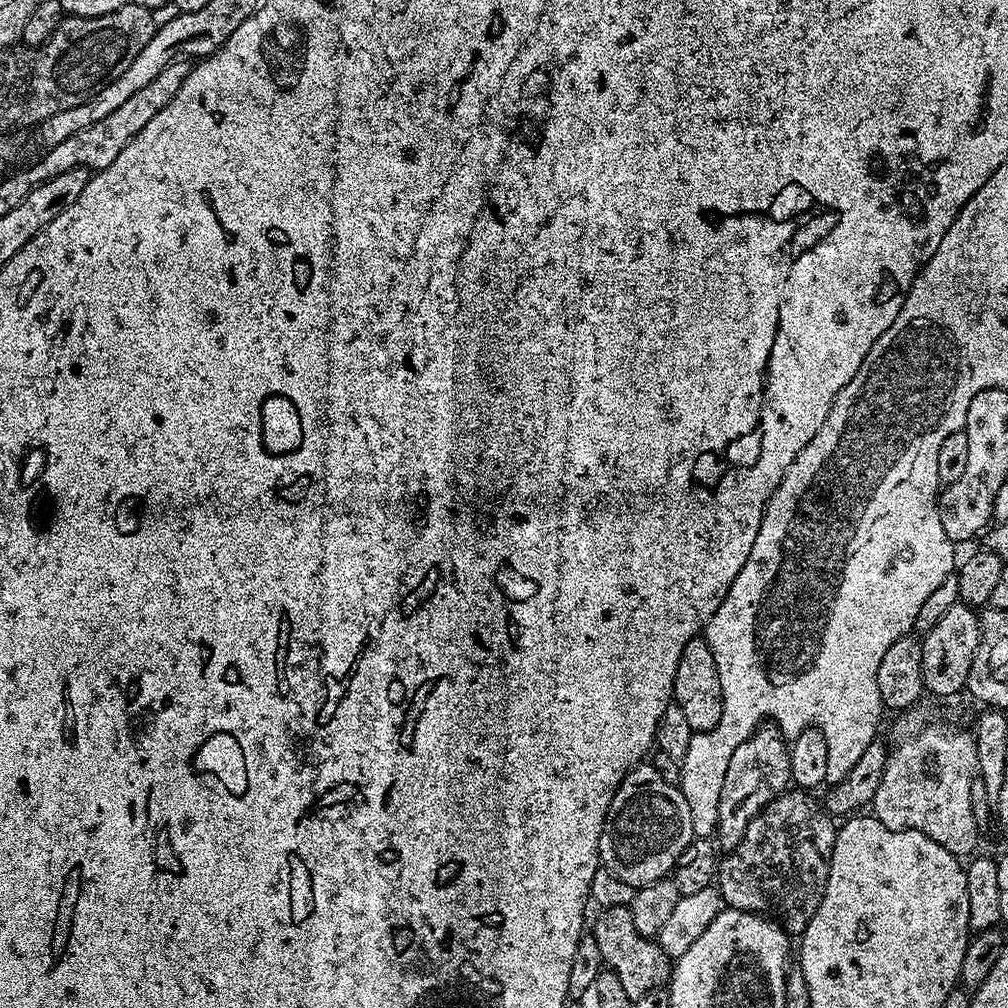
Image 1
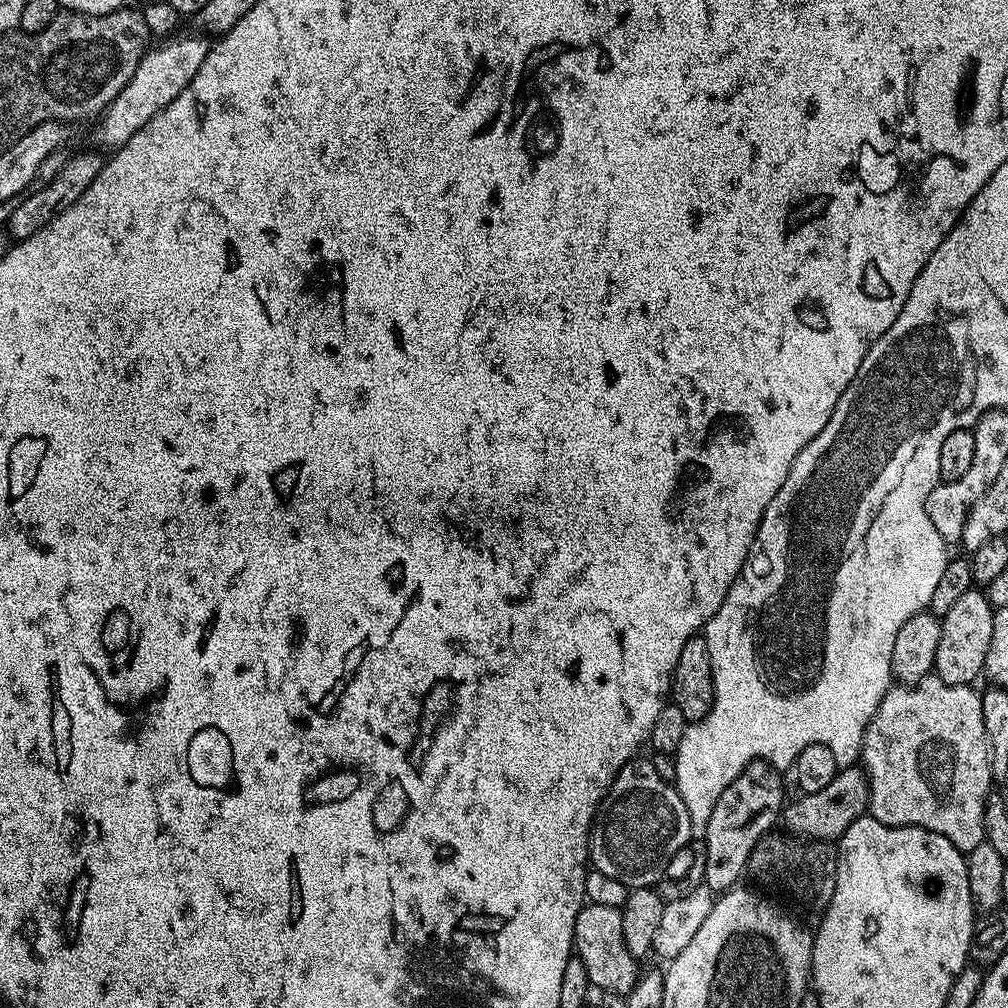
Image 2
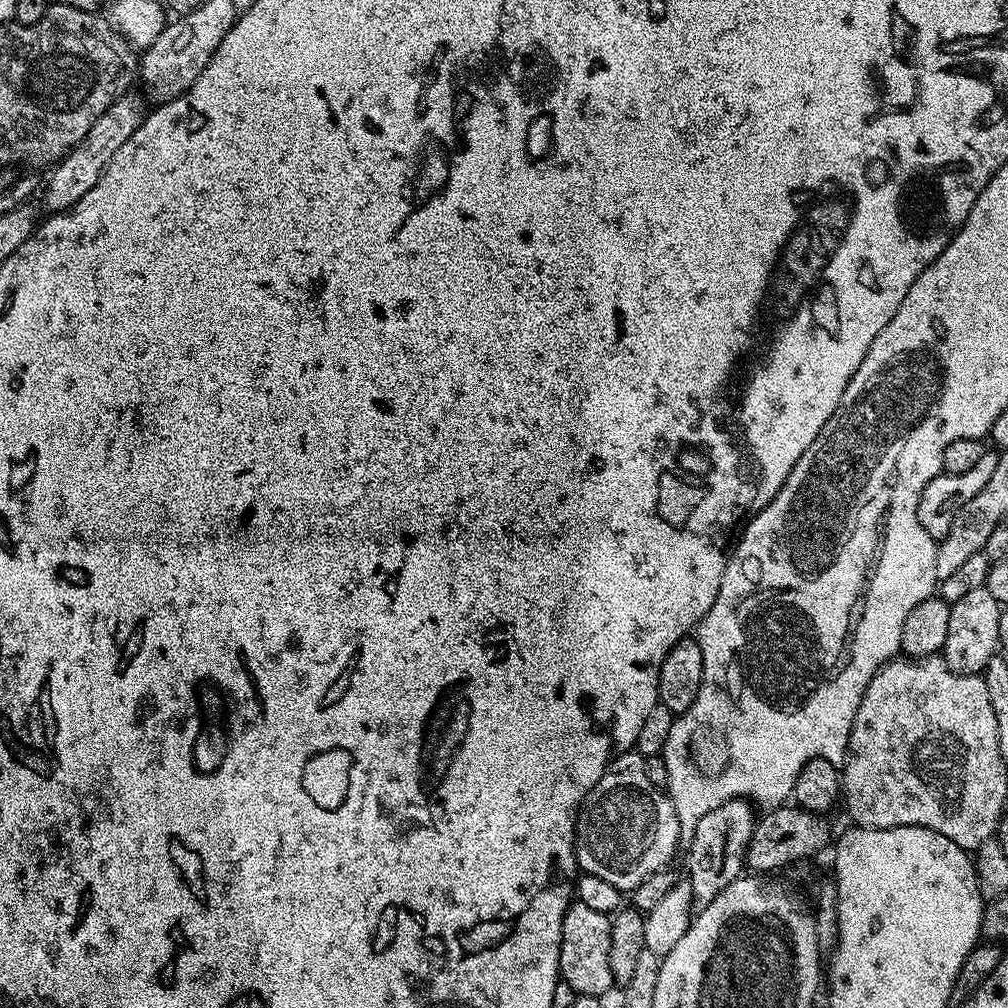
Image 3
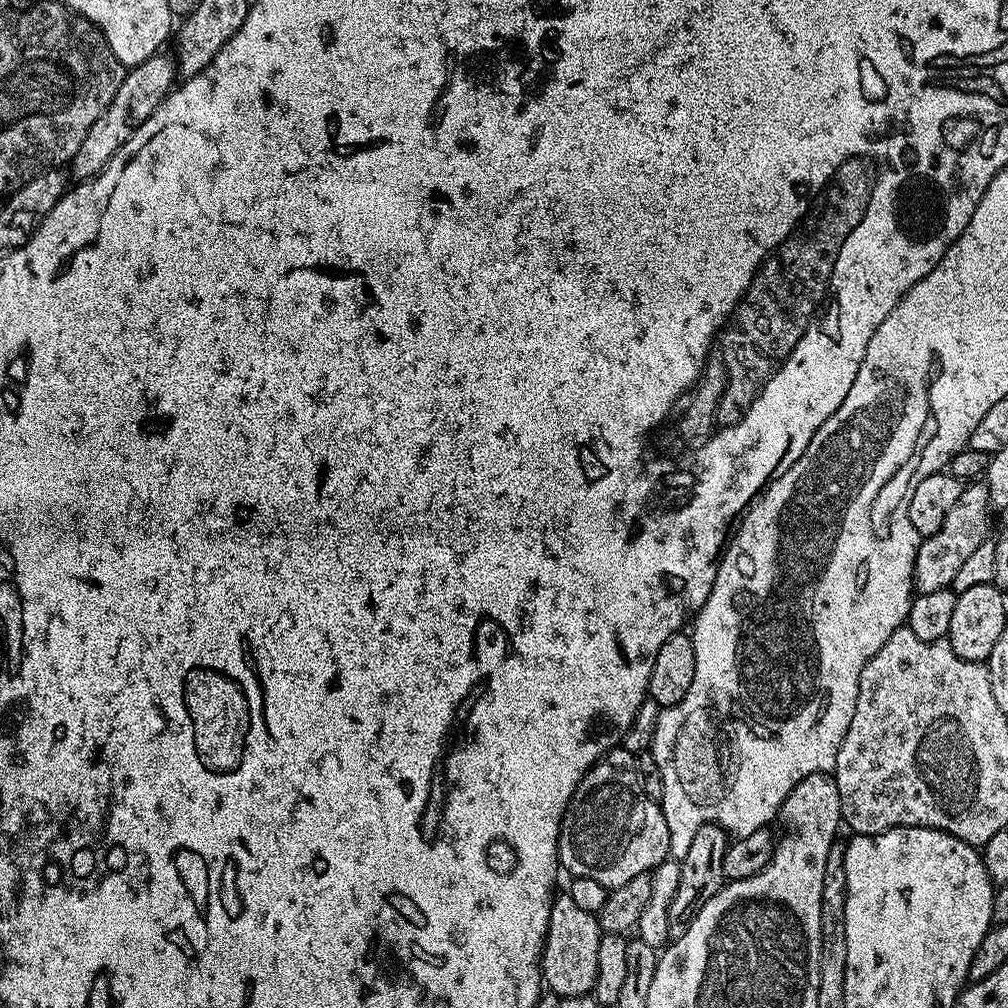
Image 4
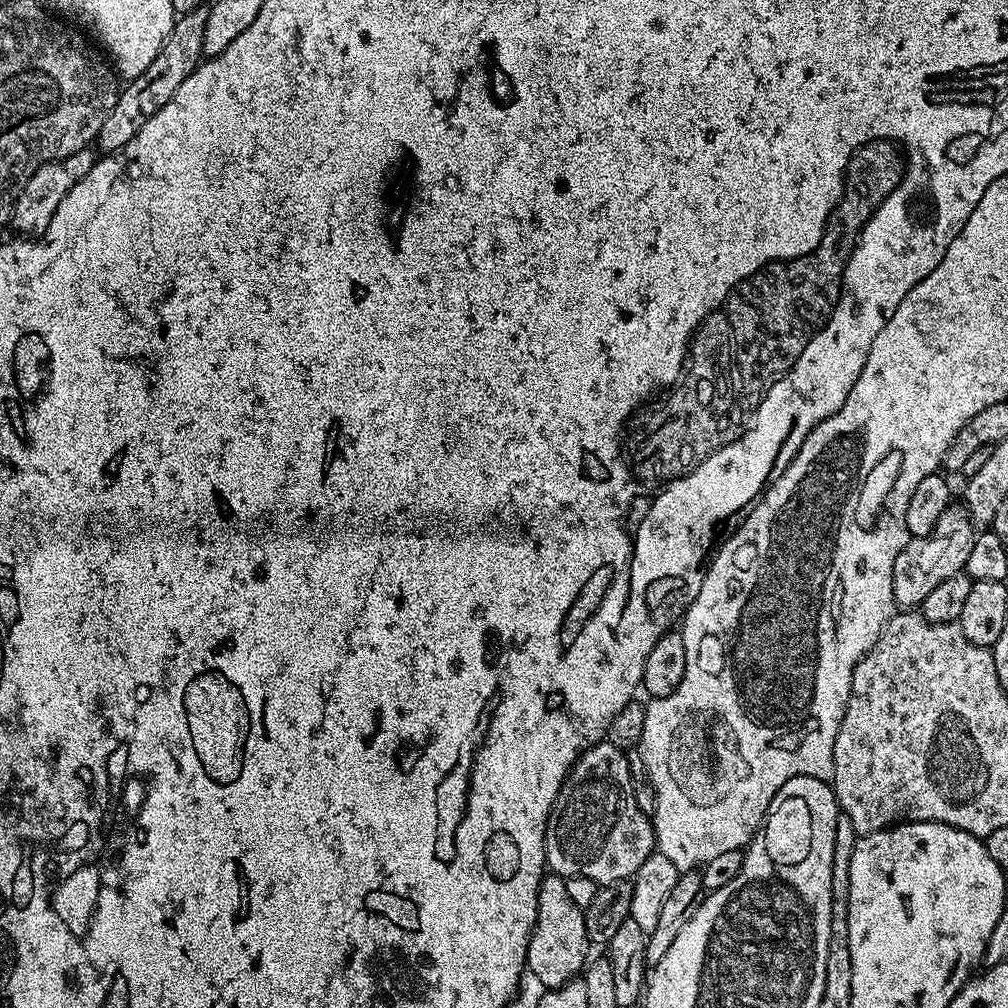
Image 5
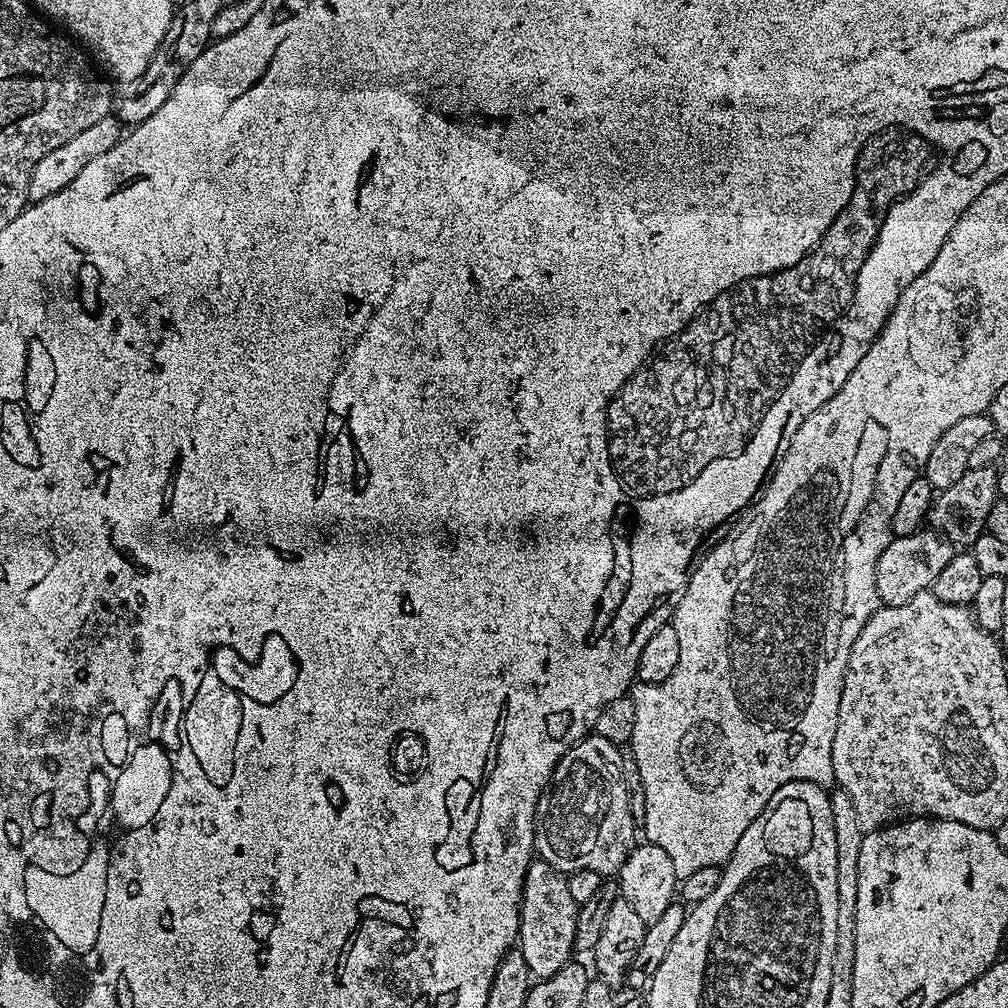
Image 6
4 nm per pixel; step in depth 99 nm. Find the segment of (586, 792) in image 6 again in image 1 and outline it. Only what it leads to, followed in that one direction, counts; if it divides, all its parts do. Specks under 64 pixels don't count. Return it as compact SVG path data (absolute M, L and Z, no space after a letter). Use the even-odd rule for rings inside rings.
M641 762L635 768L628 769L626 778L610 802L606 826L600 835L600 863L607 872L622 878L622 882L631 888L644 888L647 884L665 879L675 869L682 850L686 850L693 839L690 806L686 806L686 798L679 787L666 782L666 778L662 778L651 763Z

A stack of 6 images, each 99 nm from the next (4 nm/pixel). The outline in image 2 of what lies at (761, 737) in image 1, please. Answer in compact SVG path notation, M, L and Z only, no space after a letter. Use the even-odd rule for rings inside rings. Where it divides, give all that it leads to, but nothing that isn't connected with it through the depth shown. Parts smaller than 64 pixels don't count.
M755 760L719 795L702 837L706 850L704 884L713 893L728 891L739 881L737 879L740 876L743 877L754 846L779 821L785 803L779 776L781 775L767 763Z

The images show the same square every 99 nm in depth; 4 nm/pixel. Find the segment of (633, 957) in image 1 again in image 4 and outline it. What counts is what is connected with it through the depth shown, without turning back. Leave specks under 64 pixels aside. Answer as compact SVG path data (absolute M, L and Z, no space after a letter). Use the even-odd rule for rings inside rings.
M571 894L557 895L548 919L548 934L540 957L540 971L547 991L561 998L587 996L595 989L598 978L600 921L597 913L582 910Z

